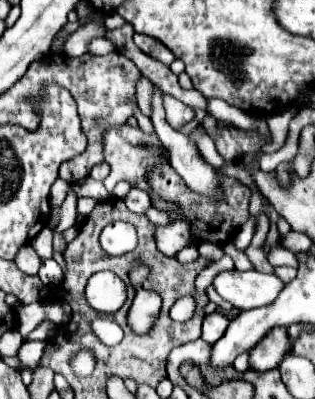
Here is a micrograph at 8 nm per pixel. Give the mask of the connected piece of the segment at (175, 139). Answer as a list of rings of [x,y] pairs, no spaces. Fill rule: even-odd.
[[[154,88],[154,102],[152,102],[152,124],[154,130],[164,144],[172,168],[182,176],[182,180],[200,194],[216,196],[218,190],[218,170],[212,168],[198,152],[198,148],[188,140],[188,136],[176,132],[164,118],[162,108],[162,94],[158,88]]]

